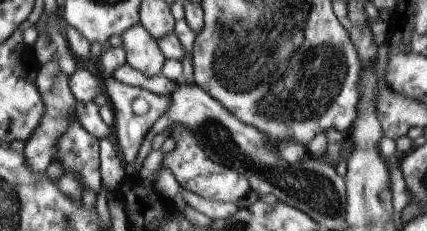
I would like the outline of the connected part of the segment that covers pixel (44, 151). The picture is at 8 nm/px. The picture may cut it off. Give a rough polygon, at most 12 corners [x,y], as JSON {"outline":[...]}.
{"outline":[[57,61],[35,77],[45,117],[25,142],[33,173],[45,173],[71,127],[77,101]]}

